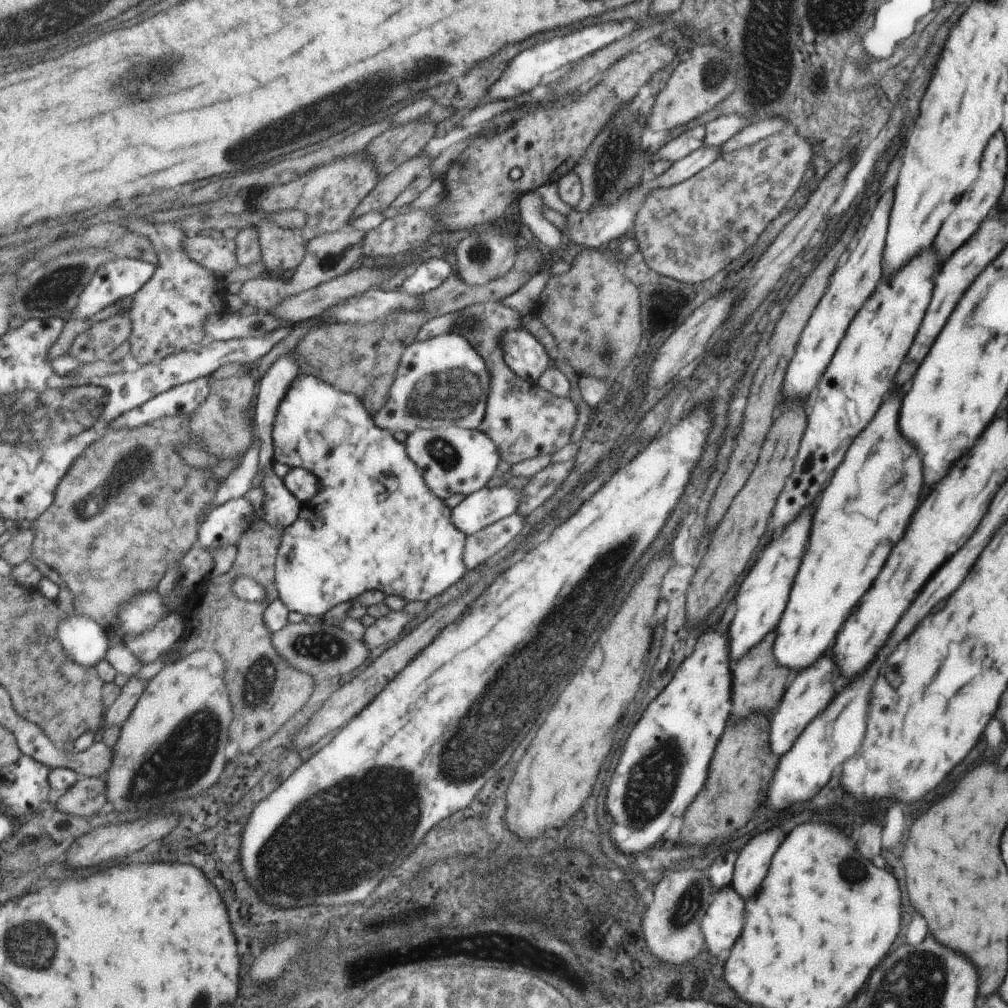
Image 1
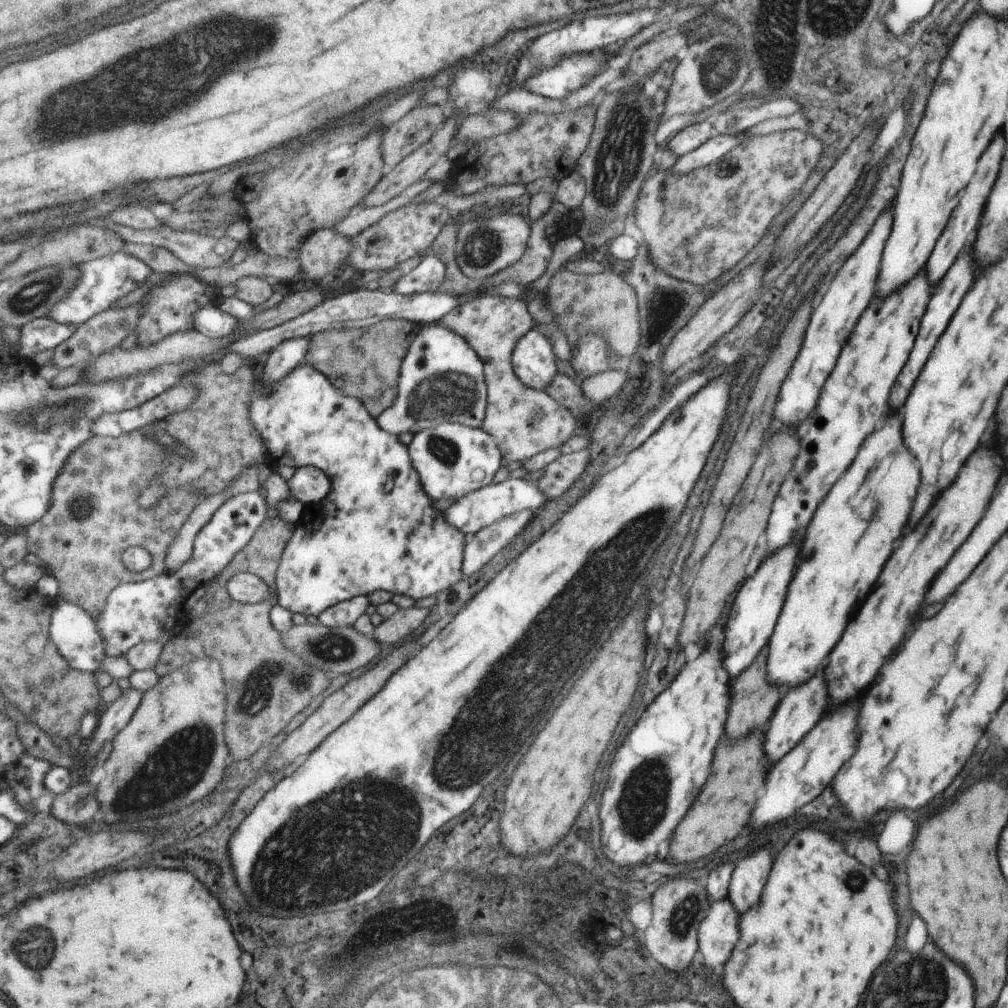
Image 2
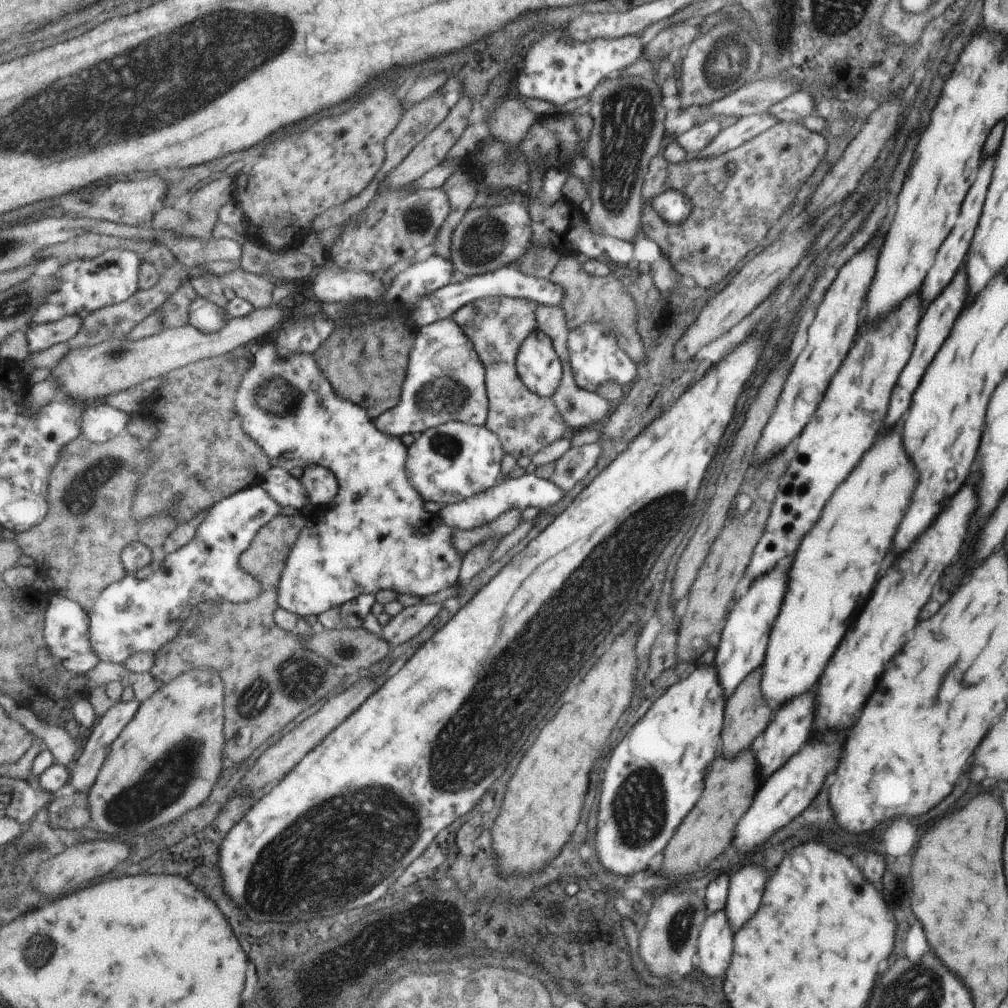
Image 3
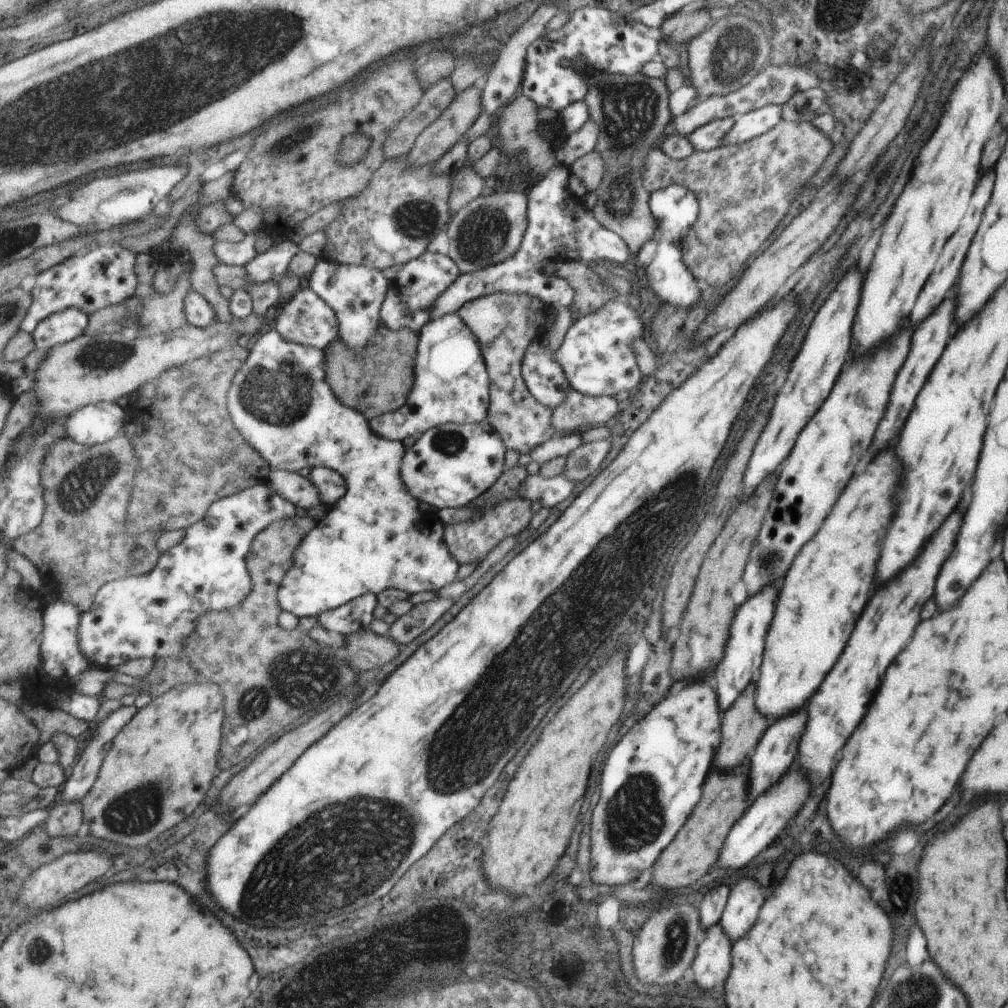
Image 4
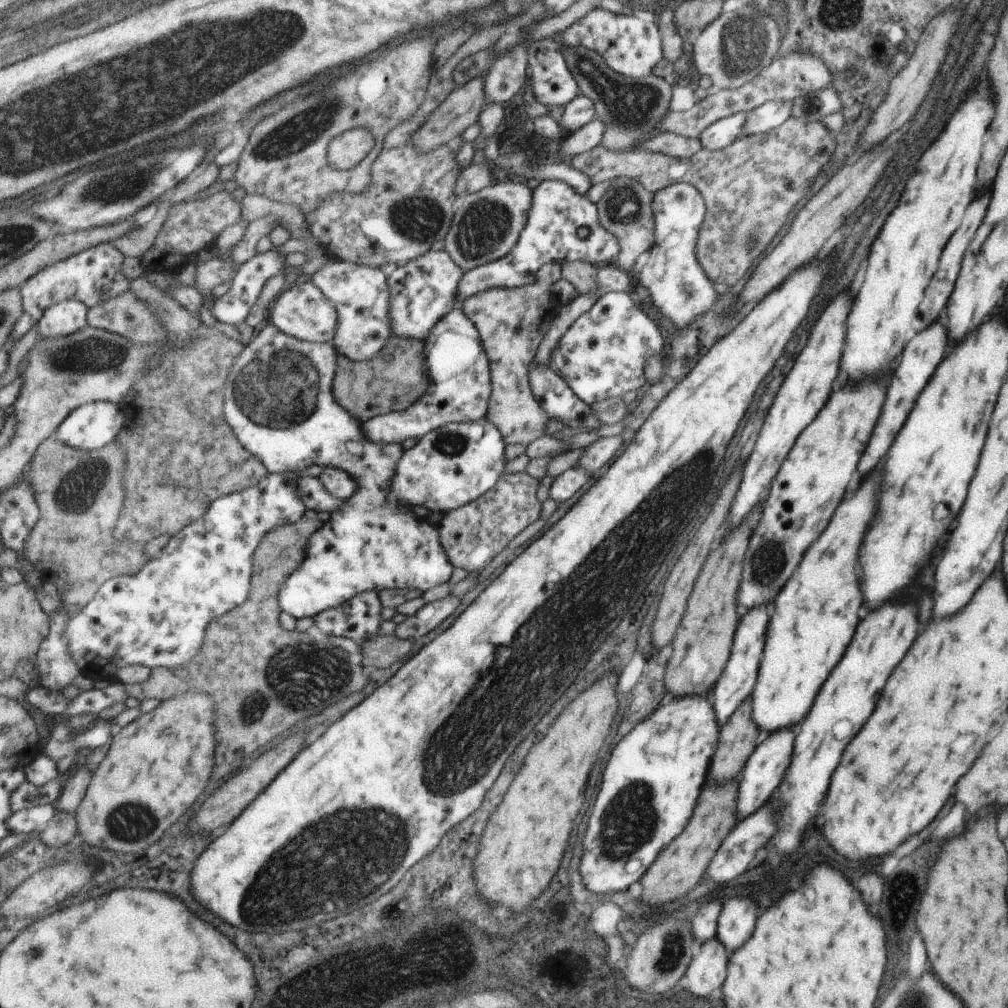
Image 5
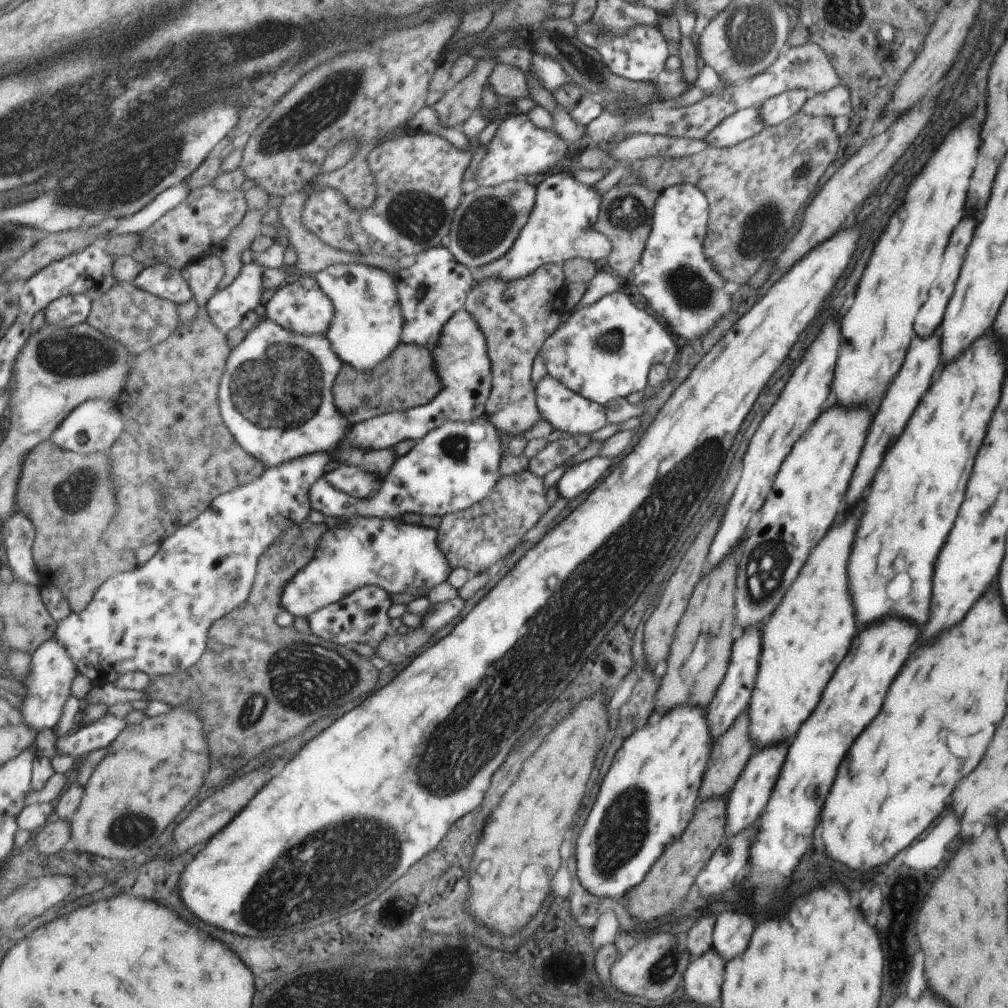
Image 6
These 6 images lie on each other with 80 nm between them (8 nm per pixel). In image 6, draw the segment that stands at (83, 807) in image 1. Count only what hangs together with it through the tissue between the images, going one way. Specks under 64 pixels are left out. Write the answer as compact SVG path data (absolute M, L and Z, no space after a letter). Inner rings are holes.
M57 819L47 822L43 830L35 835L35 846L39 853L55 855L61 849L72 846L72 822L69 819Z

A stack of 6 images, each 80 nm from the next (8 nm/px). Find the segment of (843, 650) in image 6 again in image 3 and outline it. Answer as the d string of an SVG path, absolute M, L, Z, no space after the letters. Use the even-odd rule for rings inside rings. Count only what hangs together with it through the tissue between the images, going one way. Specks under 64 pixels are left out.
M891 428L877 436L877 444L853 468L853 476L833 492L817 528L805 536L801 552L793 555L789 596L785 596L785 608L773 624L773 640L769 640L769 656L763 664L765 700L783 704L817 682L857 610L871 594L913 488L915 468L903 452L899 432Z

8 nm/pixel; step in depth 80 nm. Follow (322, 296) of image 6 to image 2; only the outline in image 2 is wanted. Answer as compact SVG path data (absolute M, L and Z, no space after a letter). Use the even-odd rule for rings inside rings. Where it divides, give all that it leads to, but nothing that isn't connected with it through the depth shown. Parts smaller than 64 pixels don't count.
M303 337L280 344L268 356L261 378L262 384L265 387L275 387L298 366L303 365L311 343L310 337Z

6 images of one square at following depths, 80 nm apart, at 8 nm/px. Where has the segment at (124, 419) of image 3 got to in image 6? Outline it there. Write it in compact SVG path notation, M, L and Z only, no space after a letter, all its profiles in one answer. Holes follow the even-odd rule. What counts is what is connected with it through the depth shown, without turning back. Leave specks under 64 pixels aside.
M91 399L80 404L69 416L66 416L50 440L65 450L89 454L111 450L115 442L119 442L119 436L123 432L125 432L125 422L120 403L109 399Z

